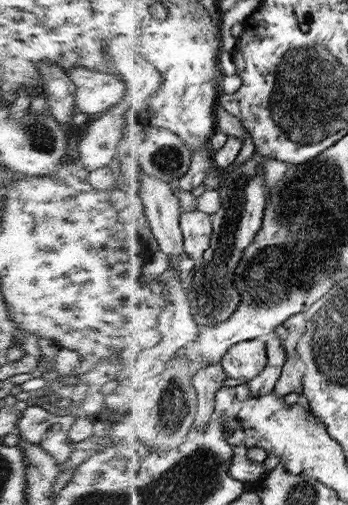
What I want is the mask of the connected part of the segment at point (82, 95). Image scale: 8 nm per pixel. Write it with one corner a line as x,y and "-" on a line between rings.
73,67
68,73
75,85
75,107
77,111
88,113
89,117
95,117
108,111
124,97
124,81
118,76
108,75
108,72
100,73
90,68

